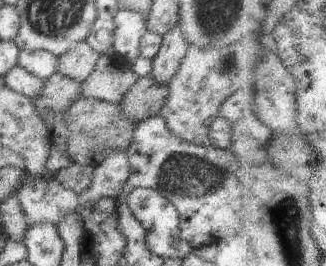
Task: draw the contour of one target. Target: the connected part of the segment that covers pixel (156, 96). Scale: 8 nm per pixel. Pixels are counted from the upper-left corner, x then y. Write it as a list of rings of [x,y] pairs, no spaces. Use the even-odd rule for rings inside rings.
[[[140,77],[131,90],[123,96],[119,105],[121,112],[134,124],[140,123],[151,116],[157,116],[165,104],[168,86],[155,82],[153,78]]]

